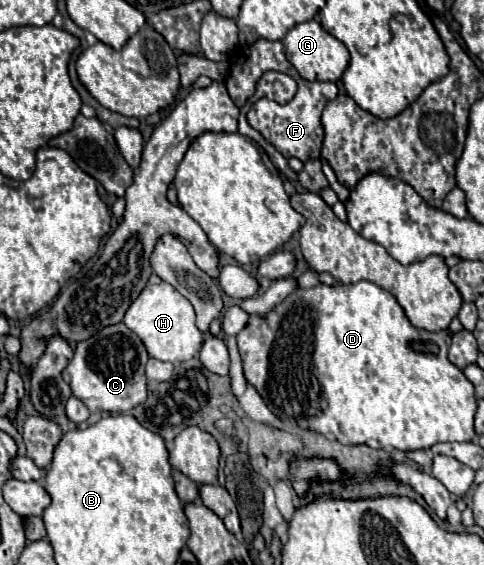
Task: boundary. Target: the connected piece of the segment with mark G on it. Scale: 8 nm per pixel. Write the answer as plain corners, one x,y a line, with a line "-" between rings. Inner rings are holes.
304,21
288,31
288,35
282,39
282,45
286,49
288,61
294,65
294,69
300,73
300,77
308,81
340,81
342,73
346,71
350,63
350,53
342,41
326,33
318,21

